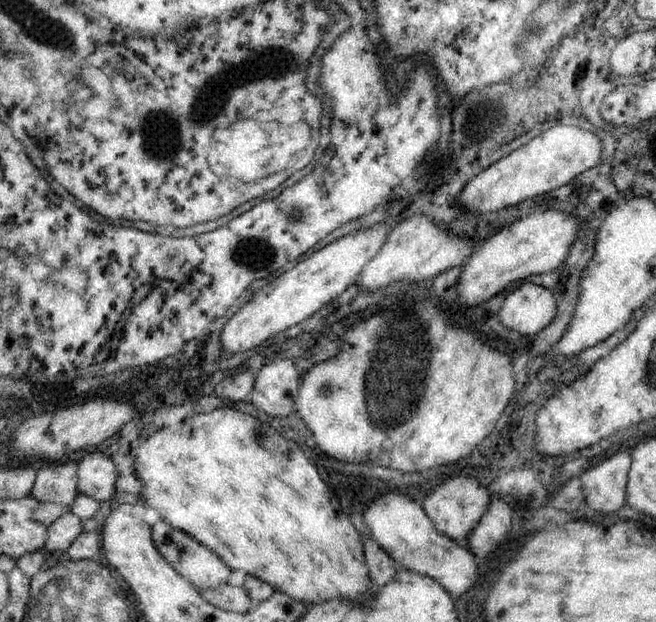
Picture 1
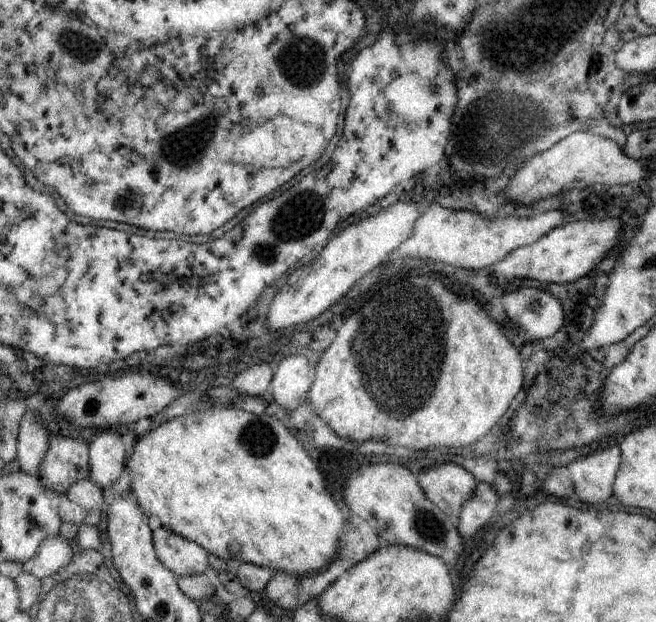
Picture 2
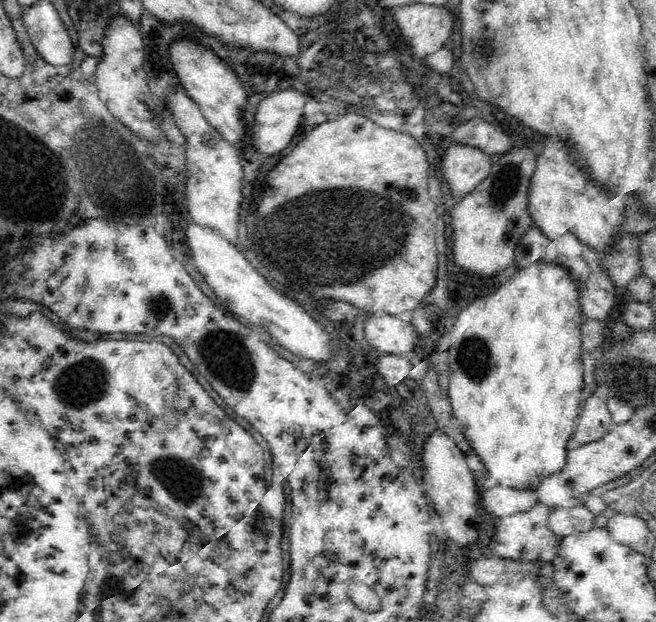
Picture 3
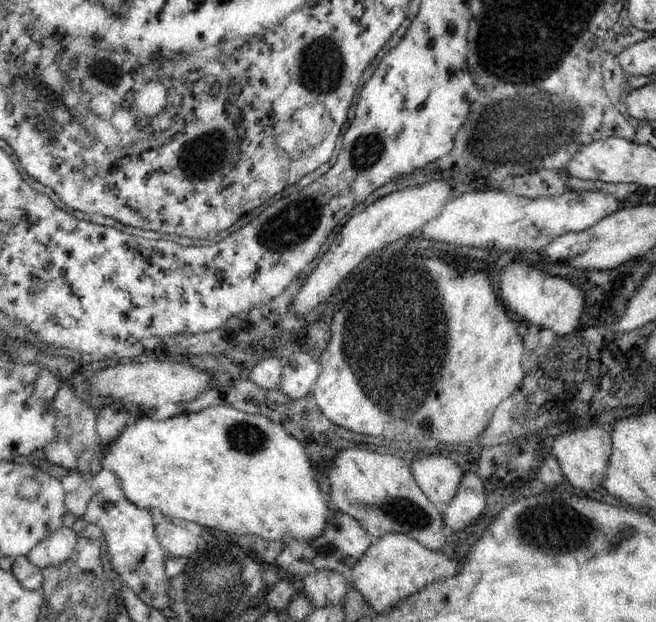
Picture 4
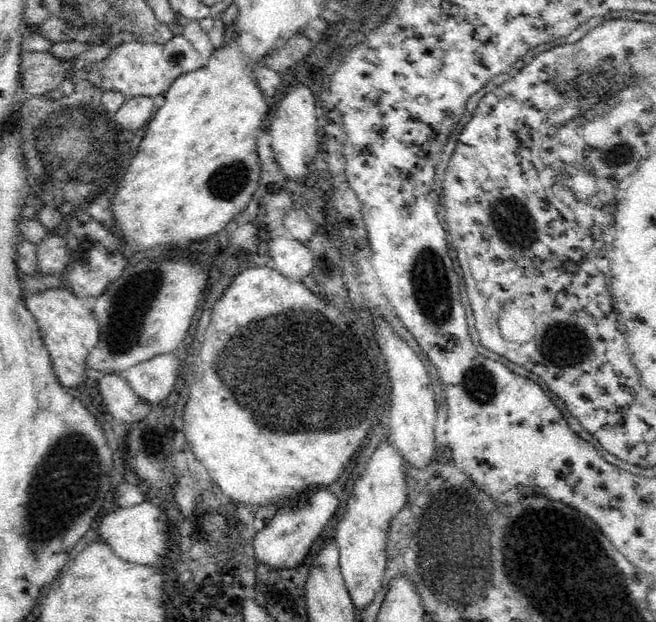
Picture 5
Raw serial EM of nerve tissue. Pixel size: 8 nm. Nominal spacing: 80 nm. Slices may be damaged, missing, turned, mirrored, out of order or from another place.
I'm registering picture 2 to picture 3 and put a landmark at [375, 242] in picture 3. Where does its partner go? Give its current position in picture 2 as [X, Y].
[384, 378]

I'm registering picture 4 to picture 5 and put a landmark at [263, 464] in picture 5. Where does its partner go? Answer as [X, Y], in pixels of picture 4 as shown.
[488, 344]

